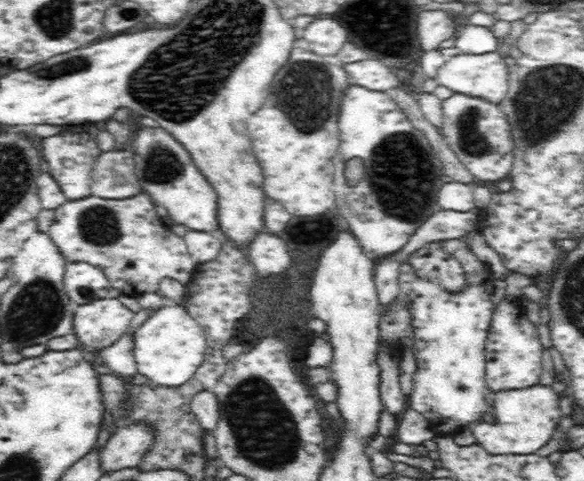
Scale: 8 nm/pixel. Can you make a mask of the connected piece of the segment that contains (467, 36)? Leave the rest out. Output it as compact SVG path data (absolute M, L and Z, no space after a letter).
M467 25L455 41L455 47L461 54L480 55L498 51L502 40L497 38L487 26Z

